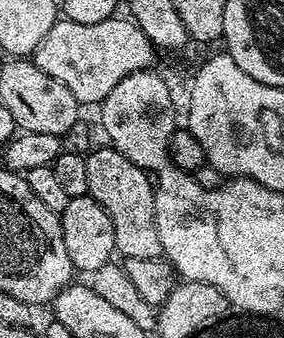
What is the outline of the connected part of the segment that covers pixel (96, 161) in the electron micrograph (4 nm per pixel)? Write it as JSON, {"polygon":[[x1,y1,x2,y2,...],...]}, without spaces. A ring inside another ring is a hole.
{"polygon":[[104,145,88,151,86,155,86,173,90,180,88,194,106,209,114,224,116,250,124,259,130,257,161,258,164,254,162,241,158,241,156,228,156,189,149,172,130,161,129,157,115,150,111,145]]}

